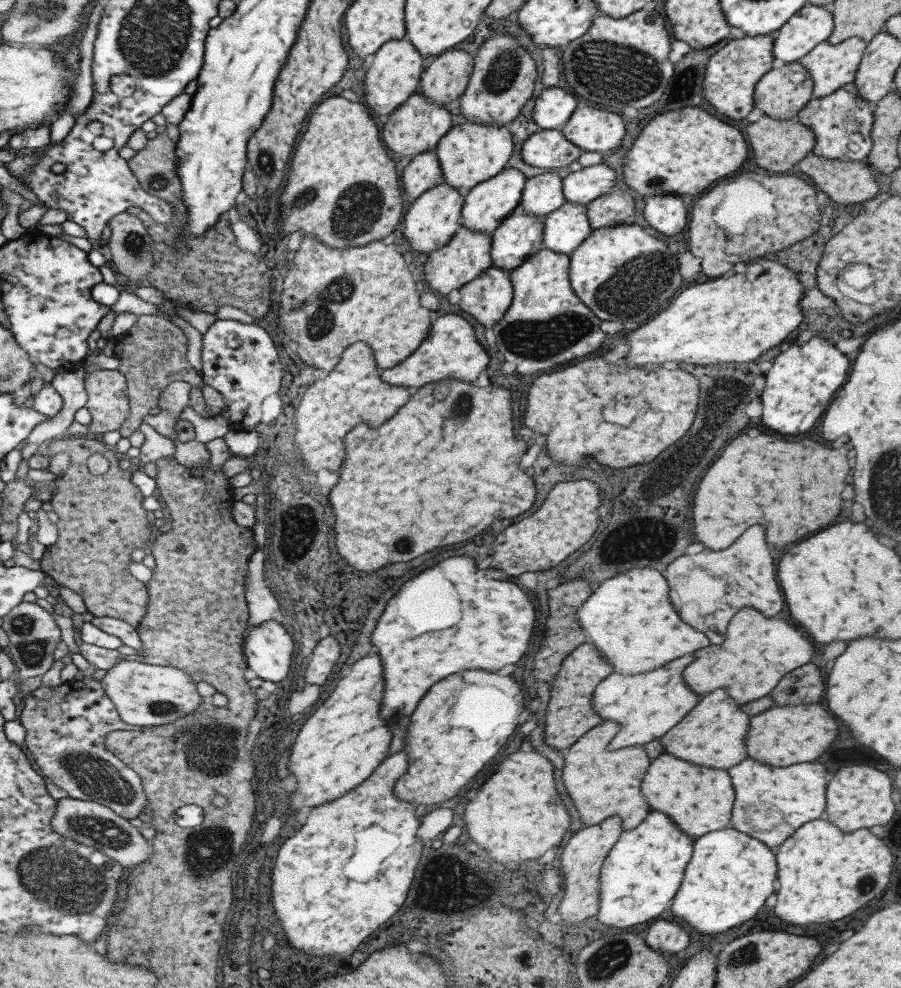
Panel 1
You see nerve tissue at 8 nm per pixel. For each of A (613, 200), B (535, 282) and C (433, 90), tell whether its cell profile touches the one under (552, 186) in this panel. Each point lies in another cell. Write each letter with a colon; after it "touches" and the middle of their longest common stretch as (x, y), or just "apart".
A: apart
B: apart
C: apart

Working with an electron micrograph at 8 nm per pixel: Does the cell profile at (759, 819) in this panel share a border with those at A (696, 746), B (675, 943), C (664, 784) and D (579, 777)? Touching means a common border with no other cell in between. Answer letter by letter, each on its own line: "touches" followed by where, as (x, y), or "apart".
A: touches (736, 763)
B: apart
C: touches (733, 795)
D: apart

